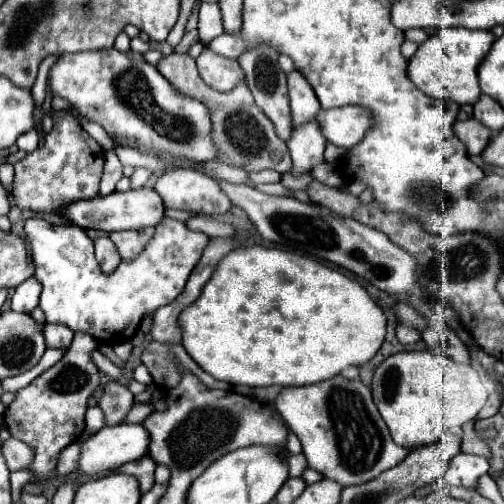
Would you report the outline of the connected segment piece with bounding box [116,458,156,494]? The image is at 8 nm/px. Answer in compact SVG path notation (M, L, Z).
M140 458L136 462L128 462L128 464L120 466L116 472L136 476L138 484L140 484L140 492L144 494L154 486L154 470L156 470L156 462L152 458Z

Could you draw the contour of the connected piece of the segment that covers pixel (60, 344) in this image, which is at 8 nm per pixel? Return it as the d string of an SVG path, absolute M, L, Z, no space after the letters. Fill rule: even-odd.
M44 324L44 338L48 348L68 348L72 342L74 332L60 324Z

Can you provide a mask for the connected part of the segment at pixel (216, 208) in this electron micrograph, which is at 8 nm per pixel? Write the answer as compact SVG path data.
M166 170L154 188L166 208L226 214L232 206L218 184L196 170Z

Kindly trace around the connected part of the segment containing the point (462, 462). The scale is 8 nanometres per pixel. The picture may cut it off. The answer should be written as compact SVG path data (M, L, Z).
M458 454L452 462L448 472L444 474L444 480L450 486L462 486L468 490L476 490L478 480L488 474L490 464L486 458L476 456L476 454Z

